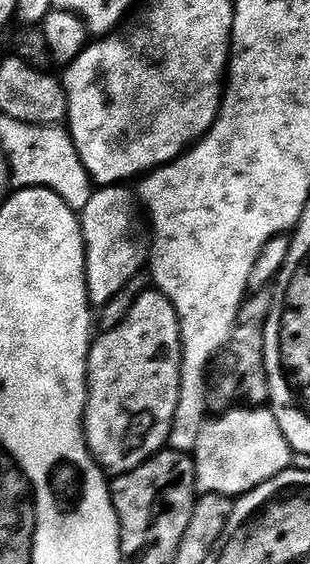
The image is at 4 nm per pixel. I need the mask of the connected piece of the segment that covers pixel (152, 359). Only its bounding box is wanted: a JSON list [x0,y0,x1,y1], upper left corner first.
[86,288,182,476]

